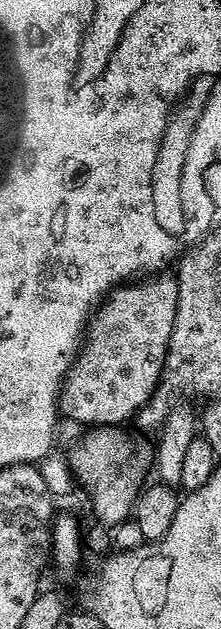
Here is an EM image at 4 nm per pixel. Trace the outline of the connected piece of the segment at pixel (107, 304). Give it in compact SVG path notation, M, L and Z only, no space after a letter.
M163 271L142 283L124 283L111 290L103 304L95 310L77 364L68 372L59 391L59 411L66 420L68 417L71 421L81 421L85 427L122 426L123 421L130 417L132 420L139 408L155 394L163 375L169 335L173 335L173 319L177 315L179 282L169 274Z

